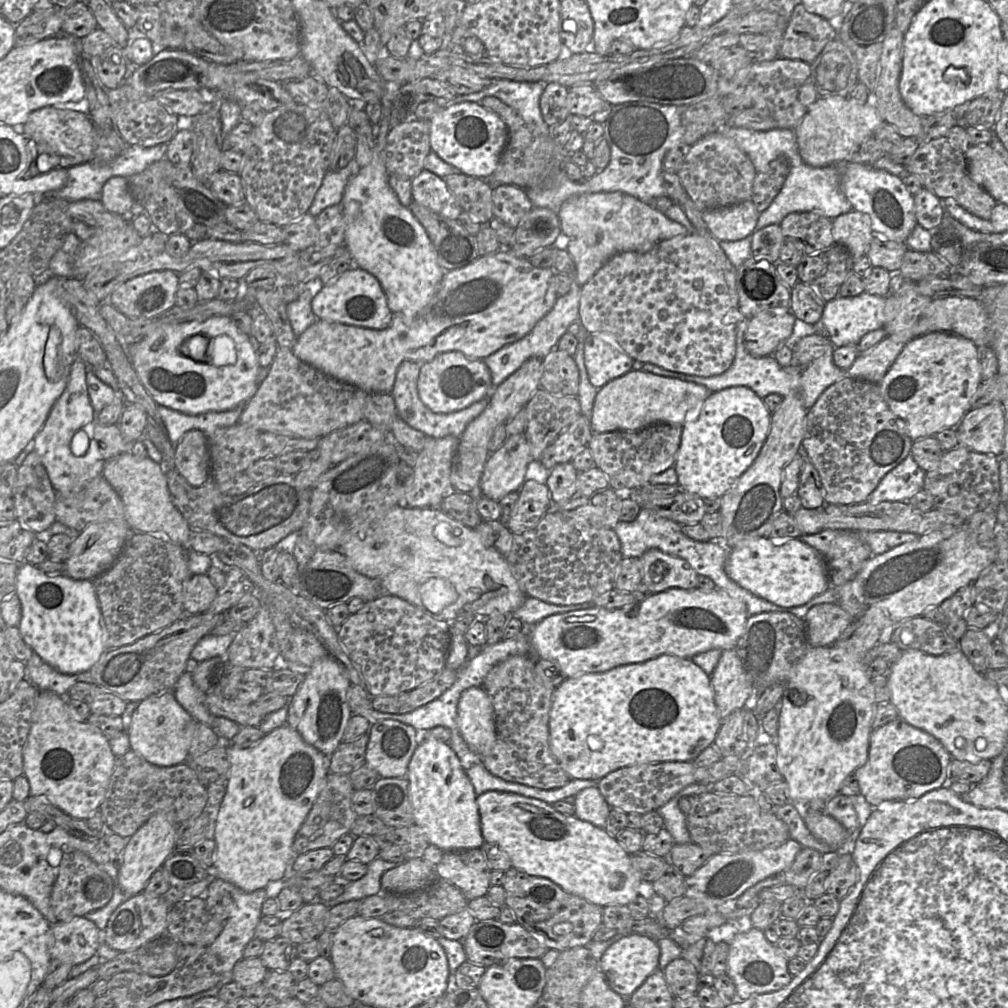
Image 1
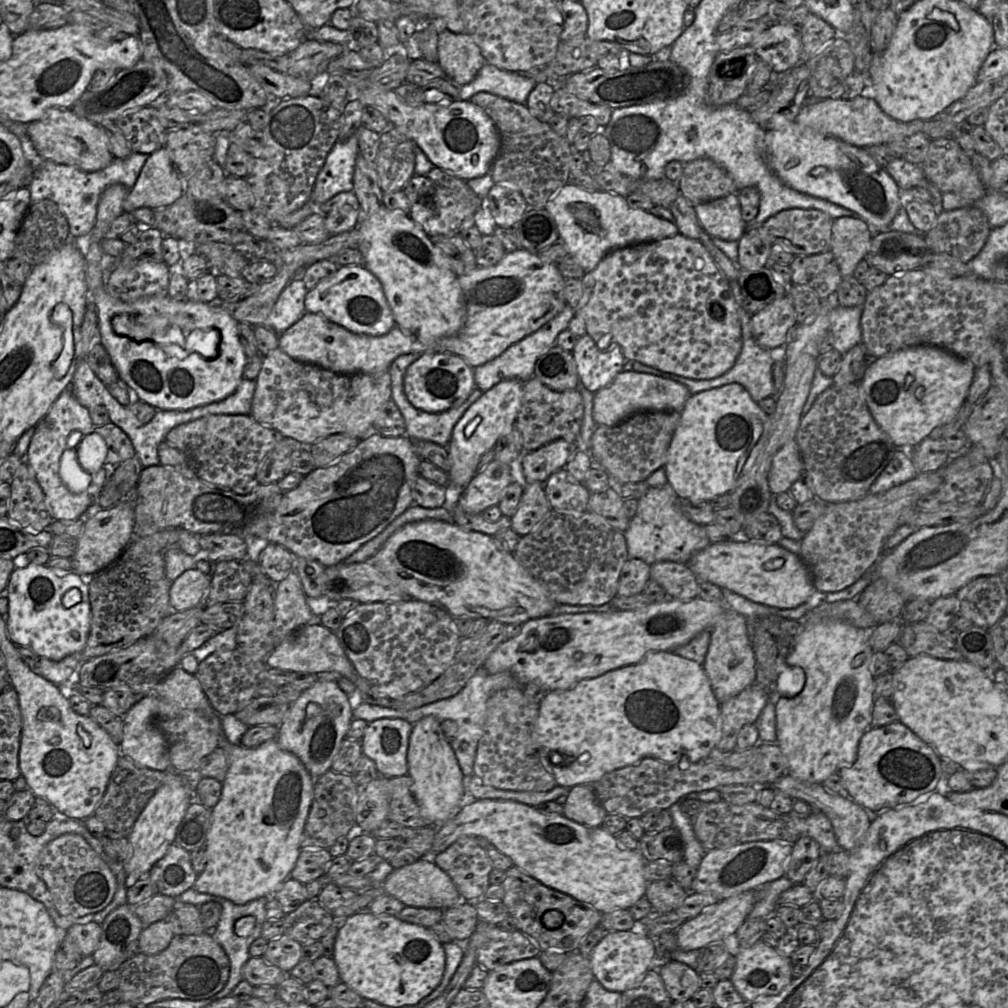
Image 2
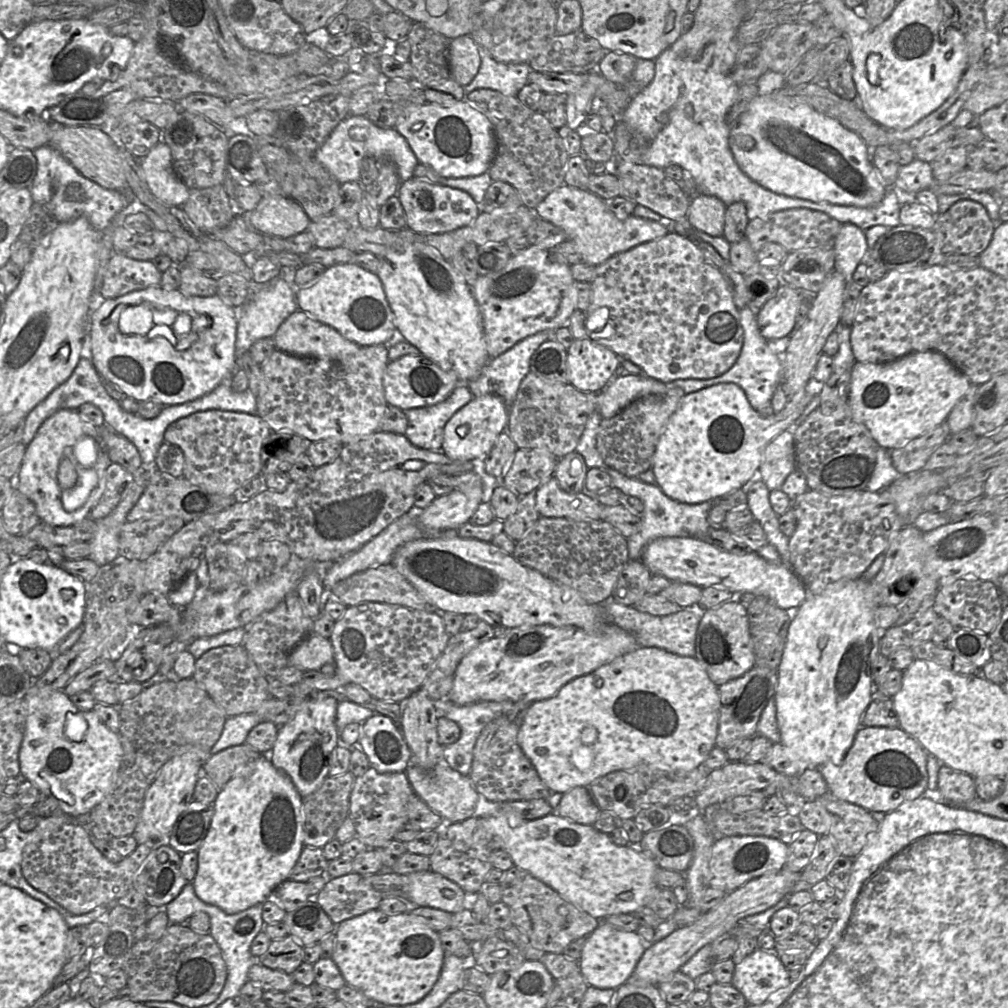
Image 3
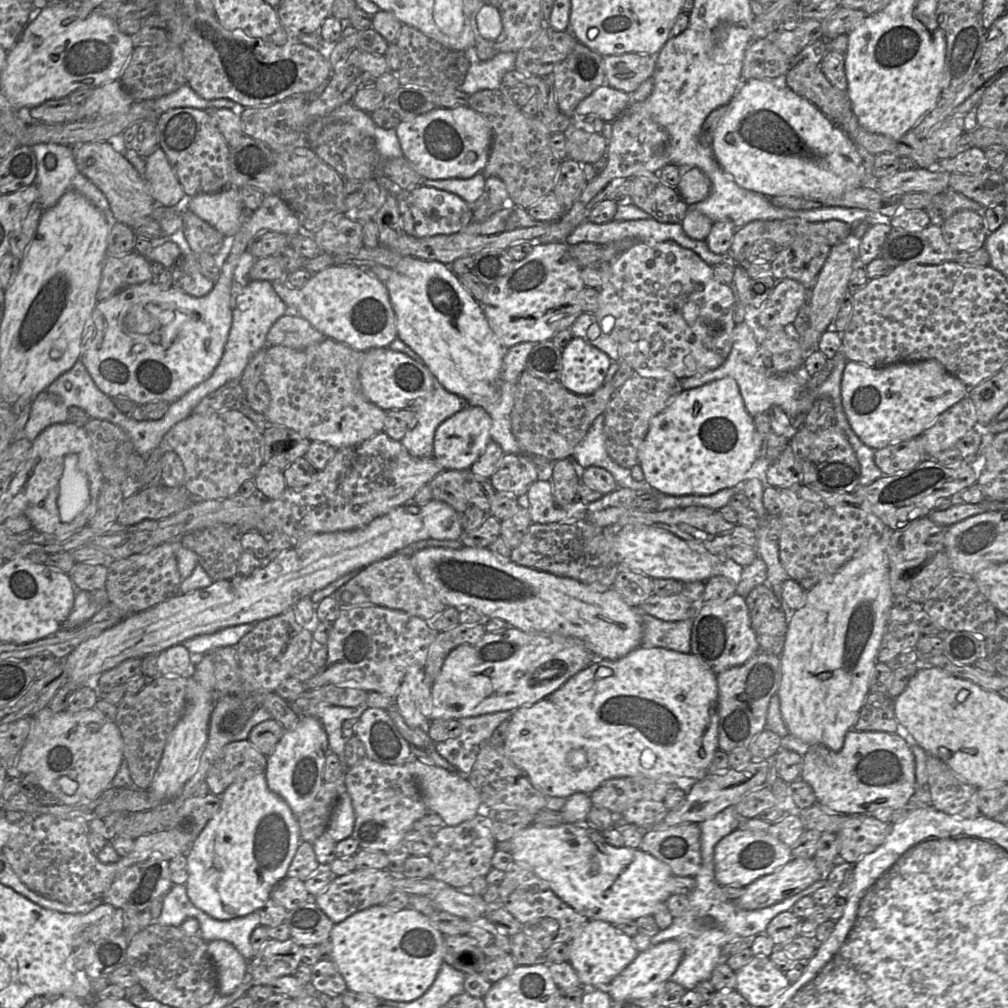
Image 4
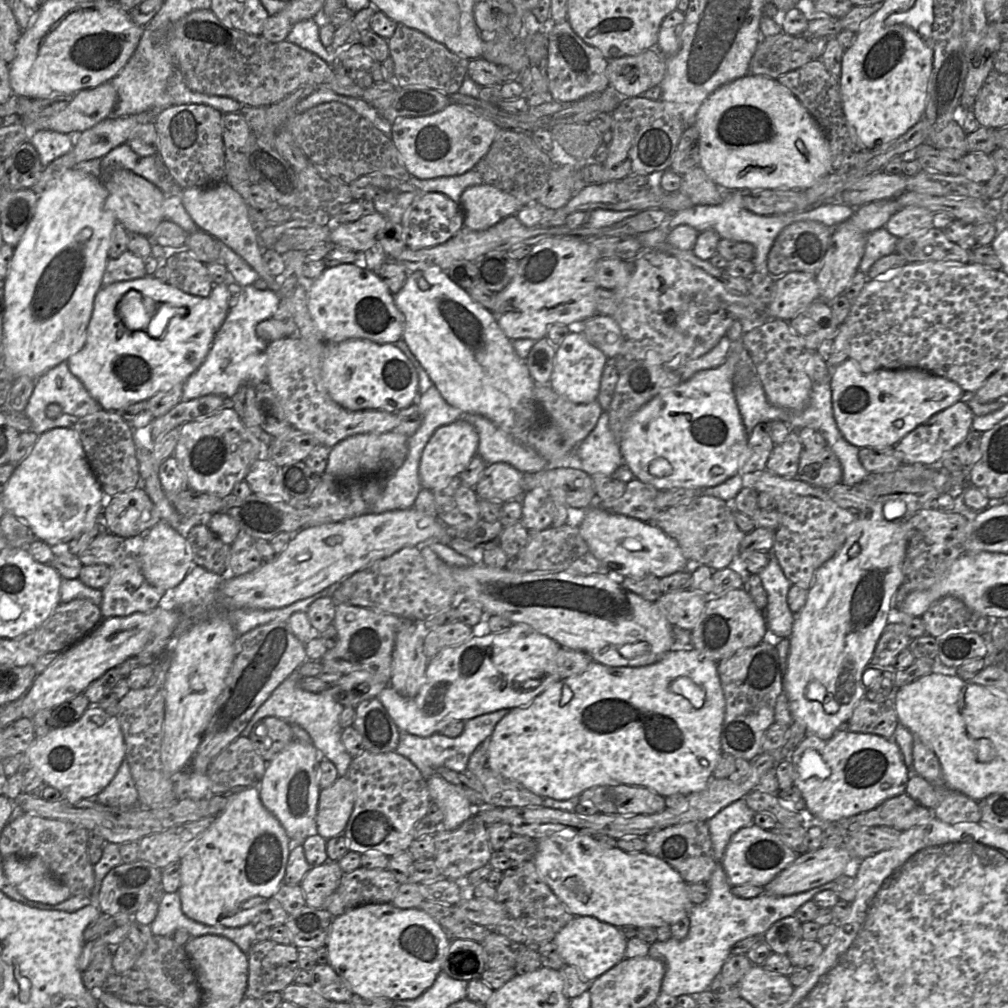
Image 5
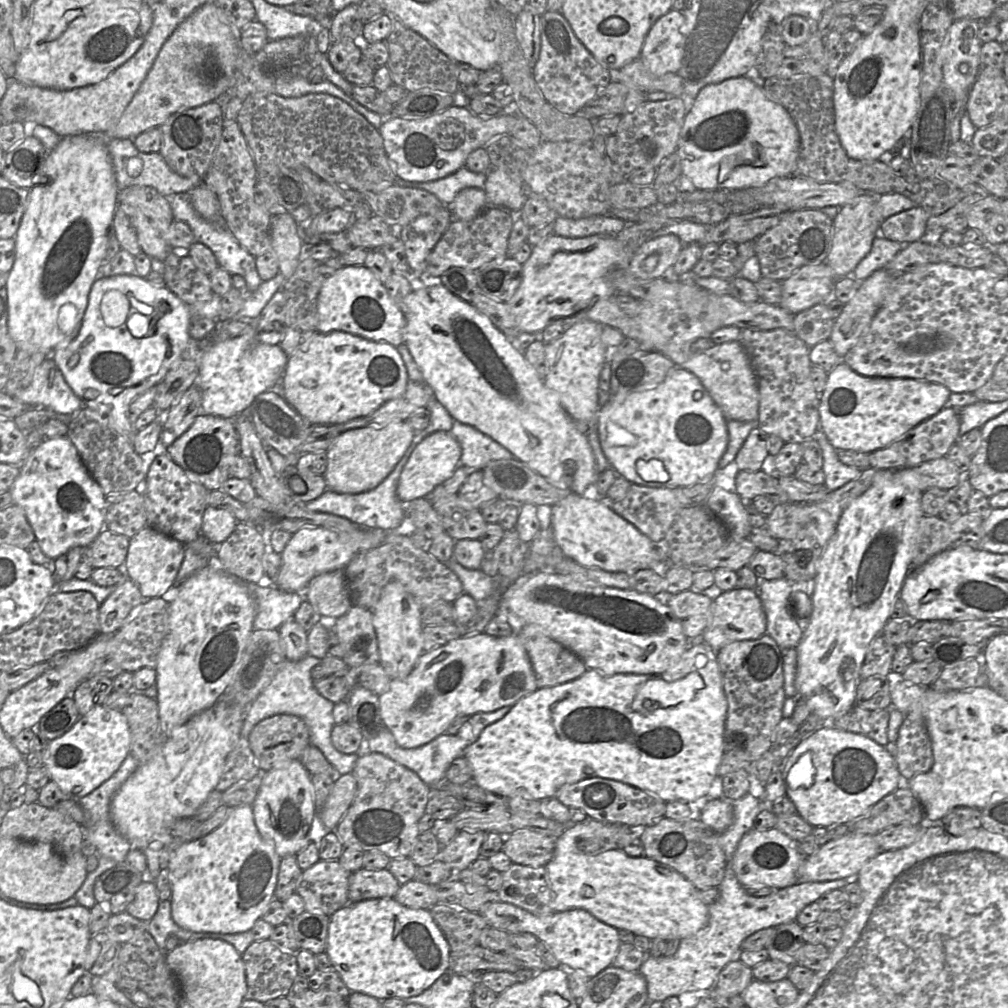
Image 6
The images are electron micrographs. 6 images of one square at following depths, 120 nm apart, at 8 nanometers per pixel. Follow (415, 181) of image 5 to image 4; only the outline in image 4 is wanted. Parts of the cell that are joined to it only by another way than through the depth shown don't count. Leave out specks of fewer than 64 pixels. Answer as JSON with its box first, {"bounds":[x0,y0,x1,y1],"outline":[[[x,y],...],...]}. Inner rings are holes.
{"bounds":[422,172,485,204],"outline":[[[479,172],[471,178],[425,179],[422,185],[454,193],[468,204],[473,204],[484,193],[485,179]]]}

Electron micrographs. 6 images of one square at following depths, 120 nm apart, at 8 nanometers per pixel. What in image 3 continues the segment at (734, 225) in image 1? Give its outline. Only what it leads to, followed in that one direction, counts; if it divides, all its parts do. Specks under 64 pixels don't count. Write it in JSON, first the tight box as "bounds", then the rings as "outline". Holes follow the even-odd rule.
{"bounds":[687,194,726,237],"outline":[[[696,194],[691,198],[687,221],[695,231],[719,237],[724,231],[726,208],[717,197]]]}

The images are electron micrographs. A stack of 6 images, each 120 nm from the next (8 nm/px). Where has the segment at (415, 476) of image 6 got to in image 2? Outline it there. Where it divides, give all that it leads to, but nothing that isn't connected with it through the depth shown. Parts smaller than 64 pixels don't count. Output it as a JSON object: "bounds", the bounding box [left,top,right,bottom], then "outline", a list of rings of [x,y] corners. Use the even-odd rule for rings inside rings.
{"bounds":[447,379,523,488],"outline":[[[516,379],[503,380],[484,392],[464,413],[453,428],[447,446],[450,470],[449,483],[465,488],[478,473],[478,464],[485,452],[494,448],[500,436],[515,425],[523,398],[523,383]]]}

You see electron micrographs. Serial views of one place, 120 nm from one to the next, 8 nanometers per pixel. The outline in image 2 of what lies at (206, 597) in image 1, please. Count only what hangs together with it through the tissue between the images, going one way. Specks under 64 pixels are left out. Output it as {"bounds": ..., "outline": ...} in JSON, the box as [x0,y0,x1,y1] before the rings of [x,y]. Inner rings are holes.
{"bounds":[170,569,211,612],"outline":[[[196,569],[186,570],[170,587],[170,605],[176,612],[196,607],[208,592],[211,575]]]}

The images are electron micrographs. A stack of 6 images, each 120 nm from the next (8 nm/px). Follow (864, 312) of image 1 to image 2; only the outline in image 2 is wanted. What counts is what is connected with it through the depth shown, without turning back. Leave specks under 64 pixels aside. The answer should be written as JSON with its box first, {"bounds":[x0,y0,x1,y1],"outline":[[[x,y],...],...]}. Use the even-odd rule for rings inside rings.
{"bounds":[831,305,863,355],"outline":[[[863,305],[842,307],[831,311],[831,332],[834,336],[834,349],[845,355],[852,347],[862,343],[861,316]]]}

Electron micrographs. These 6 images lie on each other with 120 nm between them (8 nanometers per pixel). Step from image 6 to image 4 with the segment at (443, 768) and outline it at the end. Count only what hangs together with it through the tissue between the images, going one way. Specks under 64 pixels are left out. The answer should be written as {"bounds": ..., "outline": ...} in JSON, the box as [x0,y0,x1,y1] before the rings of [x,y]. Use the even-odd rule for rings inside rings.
{"bounds":[435,711,514,776],"outline":[[[500,711],[475,717],[457,719],[461,724],[461,734],[435,744],[436,751],[457,771],[468,776],[473,768],[480,746],[488,742],[495,729],[509,720],[514,711]]]}

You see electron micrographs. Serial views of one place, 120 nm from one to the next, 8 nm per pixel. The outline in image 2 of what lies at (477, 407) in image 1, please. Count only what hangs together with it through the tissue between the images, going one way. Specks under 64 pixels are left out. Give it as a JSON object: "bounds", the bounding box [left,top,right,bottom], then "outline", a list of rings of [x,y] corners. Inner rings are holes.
{"bounds":[389,353,484,447],"outline":[[[423,353],[402,354],[395,358],[389,367],[391,377],[391,400],[396,404],[405,420],[405,434],[412,440],[422,440],[436,443],[447,447],[451,438],[454,426],[464,415],[466,410],[484,393],[477,387],[473,389],[468,398],[459,406],[438,413],[429,413],[416,409],[408,401],[403,388],[404,376],[407,368],[417,360]]]}

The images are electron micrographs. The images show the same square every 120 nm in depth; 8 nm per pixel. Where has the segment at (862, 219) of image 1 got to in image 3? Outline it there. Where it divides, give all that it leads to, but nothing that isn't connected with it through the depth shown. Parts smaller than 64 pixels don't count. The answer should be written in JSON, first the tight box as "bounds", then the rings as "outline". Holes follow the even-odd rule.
{"bounds":[834,224,870,281],"outline":[[[842,224],[834,244],[835,270],[840,272],[846,281],[852,281],[852,276],[861,262],[870,261],[865,230],[854,224]]]}

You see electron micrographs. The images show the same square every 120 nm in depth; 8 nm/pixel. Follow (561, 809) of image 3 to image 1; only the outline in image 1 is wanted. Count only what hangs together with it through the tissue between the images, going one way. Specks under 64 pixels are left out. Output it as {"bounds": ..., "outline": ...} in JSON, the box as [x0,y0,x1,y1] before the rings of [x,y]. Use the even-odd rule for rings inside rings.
{"bounds":[575,786,611,828],"outline":[[[597,786],[581,790],[575,795],[575,816],[583,821],[604,828],[611,807],[601,795]]]}

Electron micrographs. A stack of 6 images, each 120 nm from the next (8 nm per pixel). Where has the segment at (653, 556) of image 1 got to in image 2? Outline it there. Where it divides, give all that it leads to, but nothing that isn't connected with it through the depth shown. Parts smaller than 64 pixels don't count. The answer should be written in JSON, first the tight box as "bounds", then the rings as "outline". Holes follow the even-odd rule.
{"bounds":[650,563,700,602],"outline":[[[654,563],[650,565],[650,579],[660,584],[671,599],[689,602],[700,593],[700,581],[685,563]]]}

